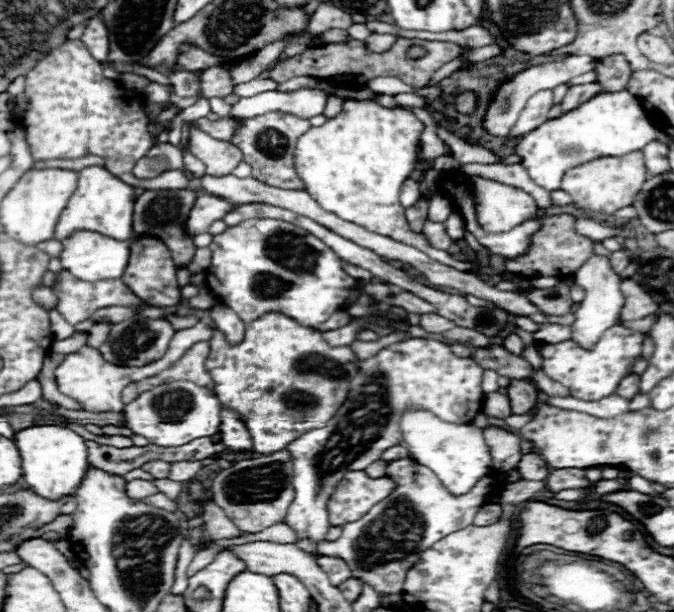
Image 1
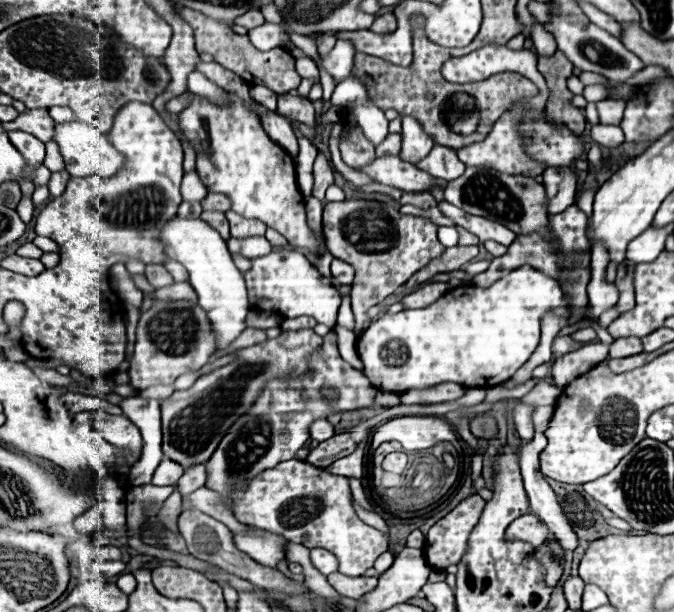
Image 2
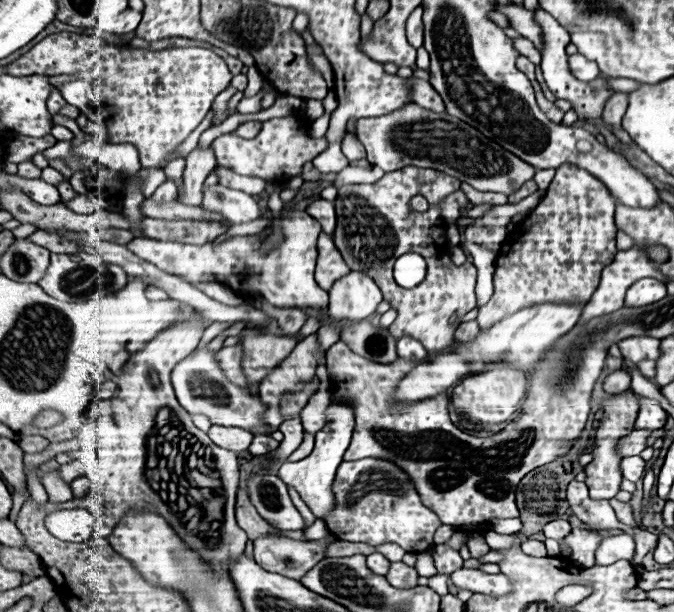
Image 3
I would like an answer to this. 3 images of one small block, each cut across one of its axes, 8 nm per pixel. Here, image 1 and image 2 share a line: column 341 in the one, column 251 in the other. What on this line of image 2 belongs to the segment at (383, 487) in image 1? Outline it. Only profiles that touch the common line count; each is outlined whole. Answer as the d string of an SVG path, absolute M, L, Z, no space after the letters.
M288 460L272 470L264 470L246 490L234 492L234 502L234 516L242 524L280 534L288 542L304 544L306 548L330 550L346 576L362 576L388 550L386 536L356 516L350 478L330 474L328 468L316 468L304 460Z

